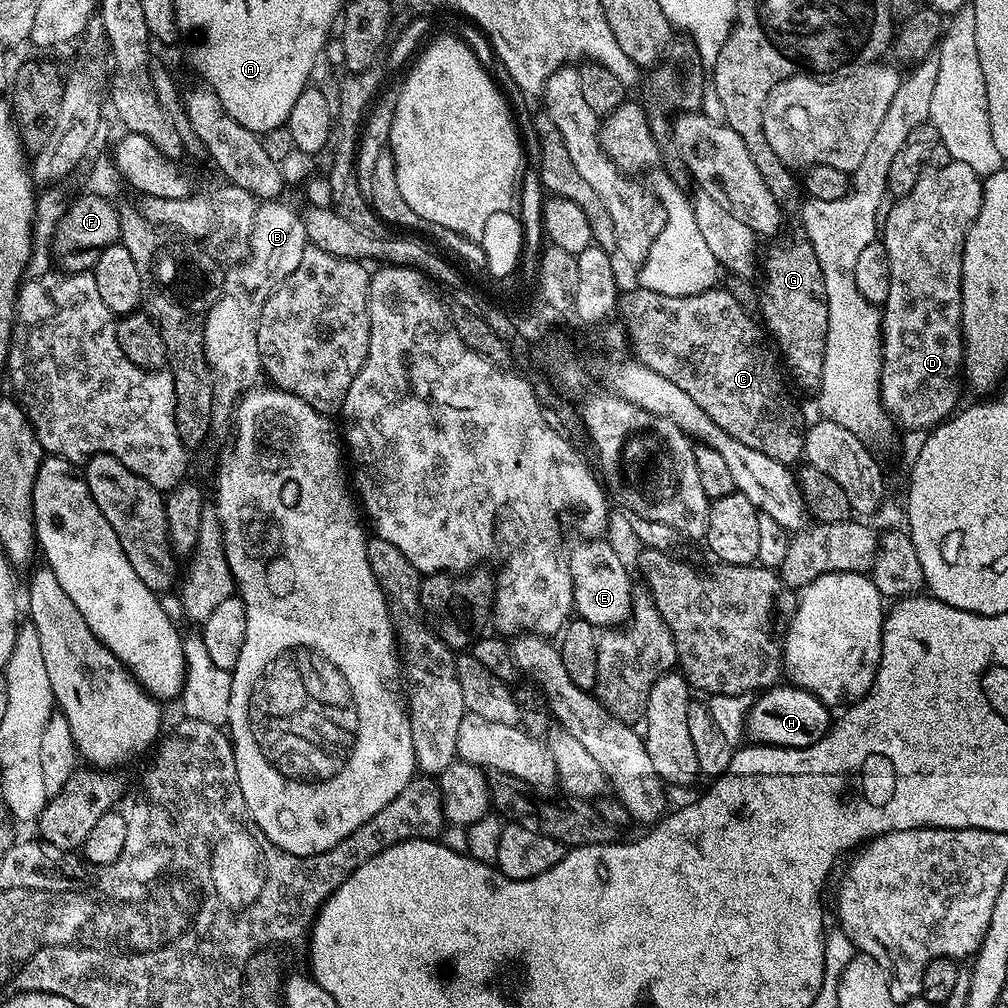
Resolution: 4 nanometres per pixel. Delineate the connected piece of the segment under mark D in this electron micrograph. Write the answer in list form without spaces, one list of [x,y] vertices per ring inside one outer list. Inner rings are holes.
[[[950,160],[946,166],[919,179],[910,192],[895,201],[888,217],[887,212],[883,217],[882,240],[890,262],[890,294],[882,306],[880,322],[880,401],[899,427],[901,424],[904,428],[931,430],[943,424],[961,403],[960,379],[964,367],[962,250],[969,226],[981,209],[983,193],[983,179],[977,172],[964,162]],[[948,264],[956,264],[956,268],[948,272]]]

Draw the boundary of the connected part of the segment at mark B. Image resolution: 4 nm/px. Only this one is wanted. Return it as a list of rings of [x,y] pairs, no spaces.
[[[277,198],[274,200],[262,200],[256,205],[256,213],[254,214],[254,226],[250,234],[250,242],[248,243],[248,255],[240,261],[239,264],[233,264],[225,271],[224,284],[220,288],[220,297],[214,302],[214,306],[210,310],[210,314],[204,323],[204,353],[208,359],[208,363],[212,365],[212,379],[216,386],[216,402],[215,407],[231,409],[234,404],[234,398],[241,394],[257,387],[262,380],[262,369],[260,367],[260,355],[258,354],[258,318],[262,314],[262,306],[266,306],[266,302],[270,298],[270,294],[275,288],[283,282],[287,276],[294,274],[294,270],[298,270],[298,262],[302,262],[302,254],[310,247],[308,243],[308,235],[306,234],[306,226],[304,225],[304,217],[299,211],[295,212],[290,205],[287,204],[287,199]]]

